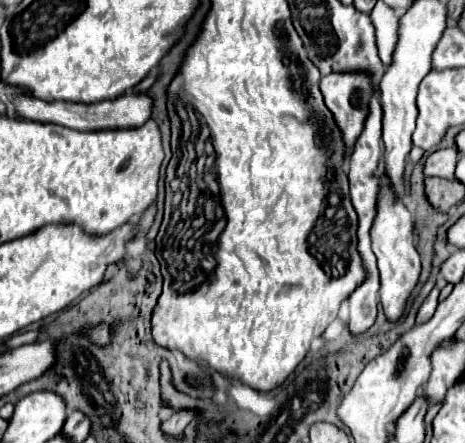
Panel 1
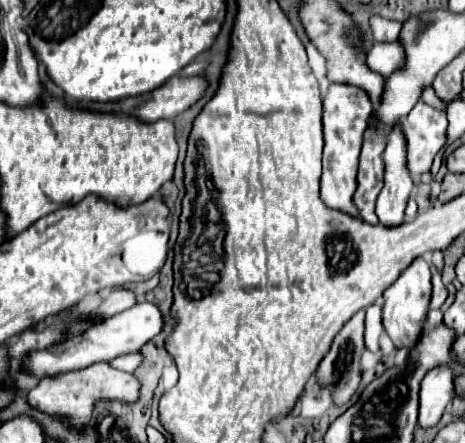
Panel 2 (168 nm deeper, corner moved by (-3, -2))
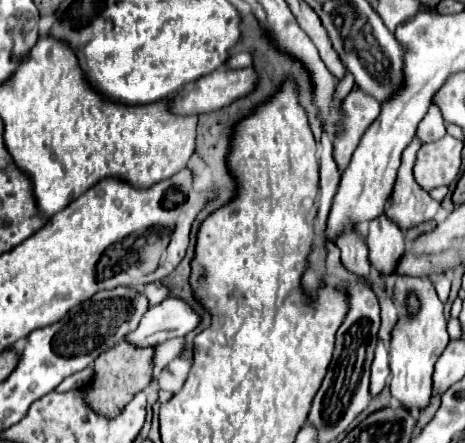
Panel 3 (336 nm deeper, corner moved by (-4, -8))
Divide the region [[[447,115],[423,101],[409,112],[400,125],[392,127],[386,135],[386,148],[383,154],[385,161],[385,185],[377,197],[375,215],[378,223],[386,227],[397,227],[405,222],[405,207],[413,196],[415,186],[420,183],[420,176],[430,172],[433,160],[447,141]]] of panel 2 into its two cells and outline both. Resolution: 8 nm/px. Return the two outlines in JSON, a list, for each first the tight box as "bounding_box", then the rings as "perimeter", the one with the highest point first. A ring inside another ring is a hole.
[{"bounding_box":[400,101,447,185],"perimeter":[[[423,101],[400,122],[406,138],[406,162],[413,185],[420,183],[420,176],[430,172],[433,160],[447,141],[447,115]]]},{"bounding_box":[375,125,415,227],"perimeter":[[[402,125],[392,127],[386,135],[385,185],[377,197],[375,215],[378,223],[386,227],[397,227],[405,222],[405,207],[415,192],[406,162],[406,138]]]}]

